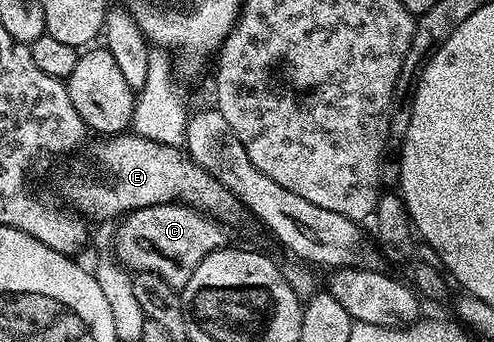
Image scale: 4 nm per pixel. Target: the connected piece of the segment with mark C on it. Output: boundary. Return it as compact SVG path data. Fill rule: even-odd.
M165 202L132 210L118 224L112 254L130 272L152 272L168 280L168 284L181 288L192 280L192 272L196 272L204 256L227 245L221 224L217 217L183 202Z

